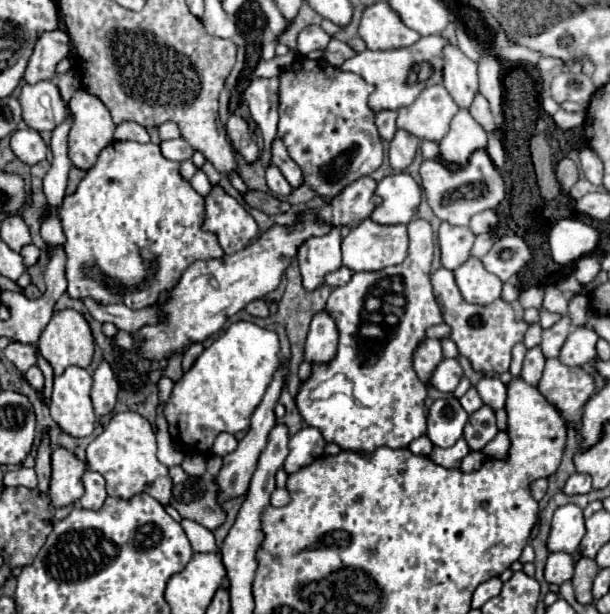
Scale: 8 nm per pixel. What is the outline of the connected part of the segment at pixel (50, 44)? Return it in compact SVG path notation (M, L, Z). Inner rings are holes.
M44 32L30 56L24 80L28 84L38 84L42 80L52 80L56 74L56 64L70 56L70 38L66 32Z

